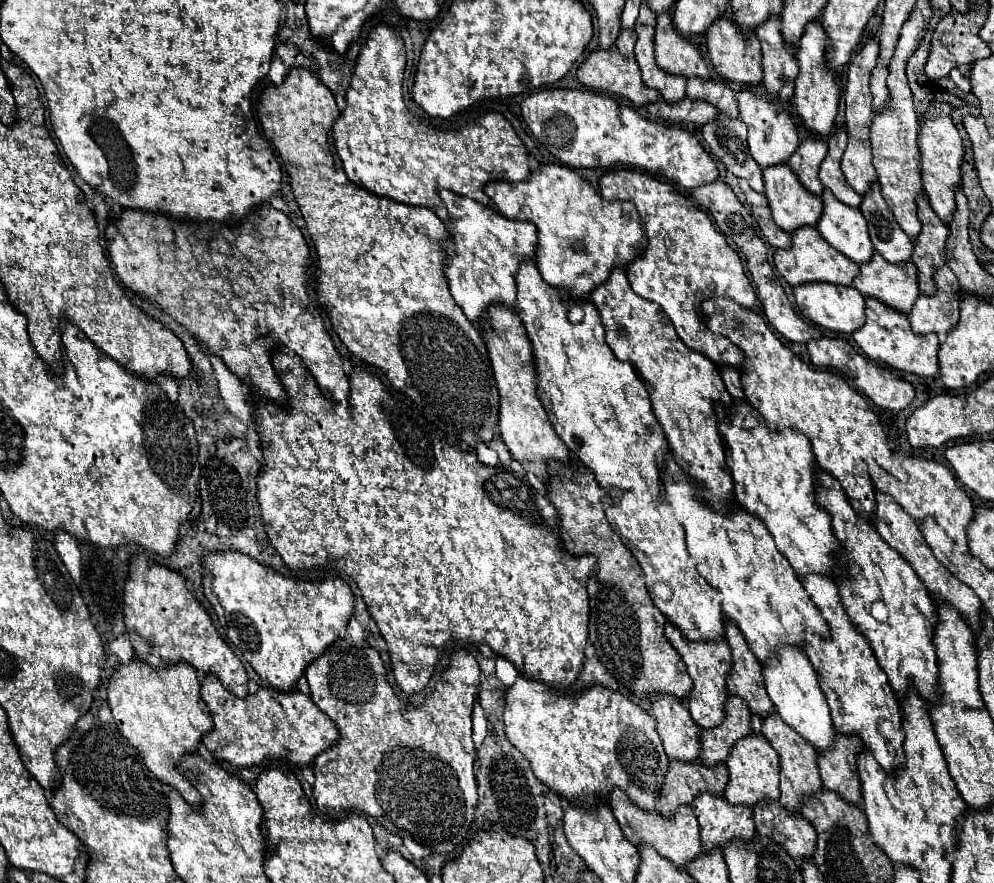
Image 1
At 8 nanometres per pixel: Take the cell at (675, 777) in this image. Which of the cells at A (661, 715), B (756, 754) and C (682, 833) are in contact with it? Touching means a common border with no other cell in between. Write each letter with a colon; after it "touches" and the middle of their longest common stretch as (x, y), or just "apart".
A: touches (683, 761)
B: touches (728, 777)
C: touches (674, 811)

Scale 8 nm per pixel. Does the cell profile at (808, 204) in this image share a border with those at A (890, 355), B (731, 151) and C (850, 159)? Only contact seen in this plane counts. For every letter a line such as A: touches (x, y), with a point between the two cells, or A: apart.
A: apart
B: touches (762, 180)
C: apart

